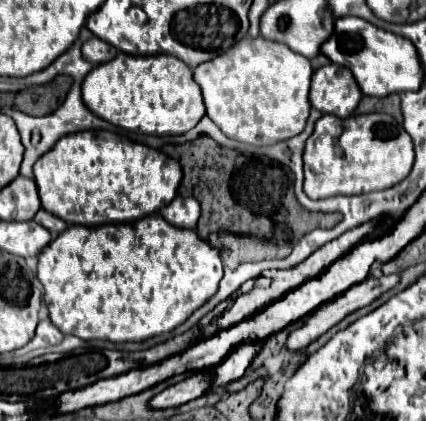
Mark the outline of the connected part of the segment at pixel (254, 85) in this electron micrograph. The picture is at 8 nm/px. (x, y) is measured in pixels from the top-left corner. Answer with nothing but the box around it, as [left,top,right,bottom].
[185,36,311,154]

